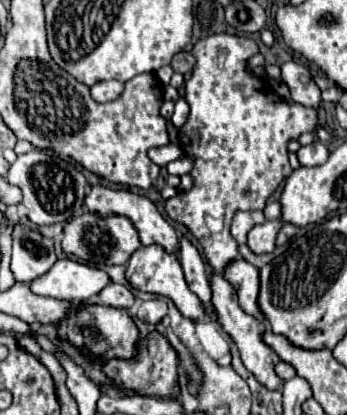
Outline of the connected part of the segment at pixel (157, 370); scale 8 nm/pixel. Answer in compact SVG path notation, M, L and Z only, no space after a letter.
M151 332L145 340L139 344L139 356L133 360L109 360L103 366L103 372L119 380L119 384L135 390L139 396L159 396L159 398L177 398L181 388L179 388L179 372L177 372L177 352L169 346L167 338L161 336L159 332Z

